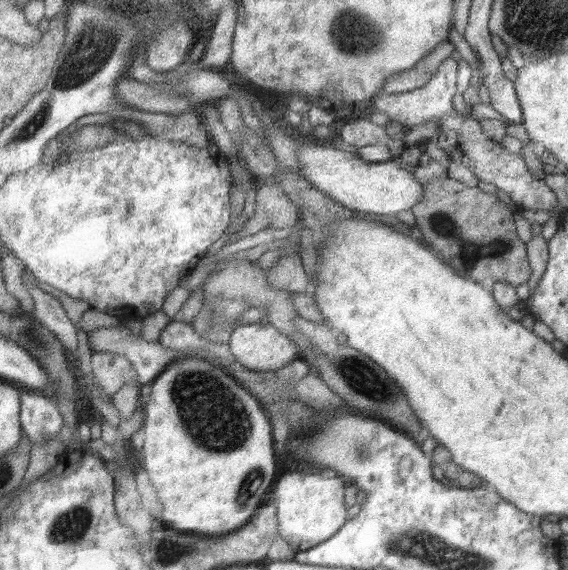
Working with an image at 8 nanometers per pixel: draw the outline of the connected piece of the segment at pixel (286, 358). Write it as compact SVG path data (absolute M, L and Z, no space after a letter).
M271 323L239 326L230 343L234 356L250 370L276 371L301 357L296 342Z

